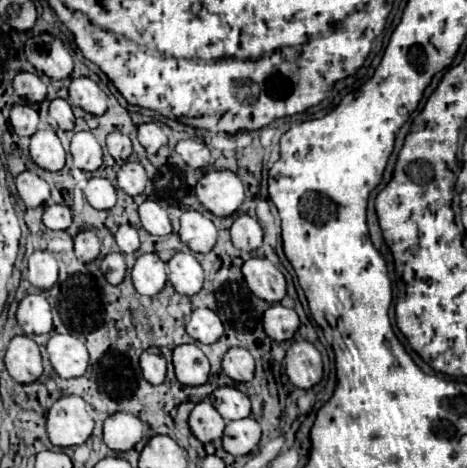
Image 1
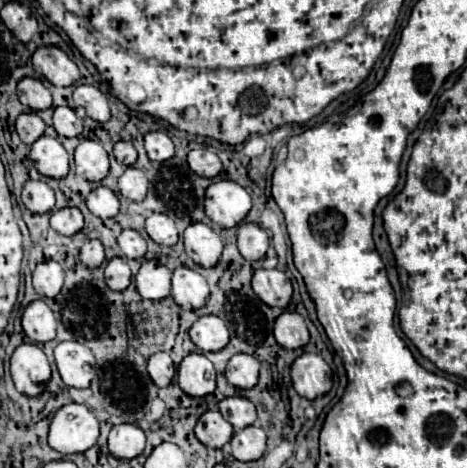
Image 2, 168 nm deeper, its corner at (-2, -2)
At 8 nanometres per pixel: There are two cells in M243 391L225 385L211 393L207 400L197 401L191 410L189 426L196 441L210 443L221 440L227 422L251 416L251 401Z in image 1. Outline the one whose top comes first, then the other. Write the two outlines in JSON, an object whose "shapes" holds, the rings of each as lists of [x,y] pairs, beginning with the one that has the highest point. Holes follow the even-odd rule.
{"shapes":[[[[225,385],[211,393],[209,400],[226,421],[236,421],[251,416],[251,401],[243,391]]],[[[209,399],[201,402],[197,401],[197,405],[190,412],[190,430],[192,430],[198,443],[202,441],[202,443],[210,443],[210,446],[216,440],[221,440],[226,424],[227,422],[212,406]]]]}

